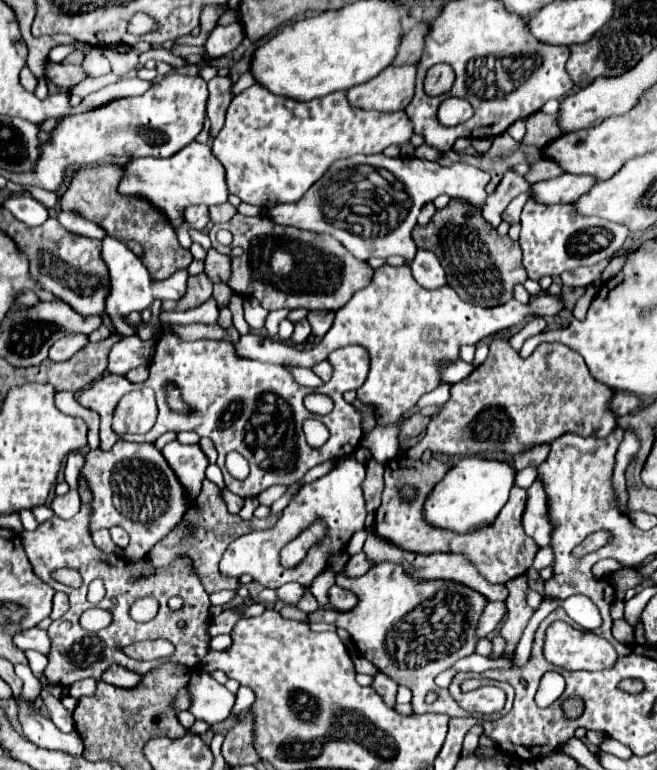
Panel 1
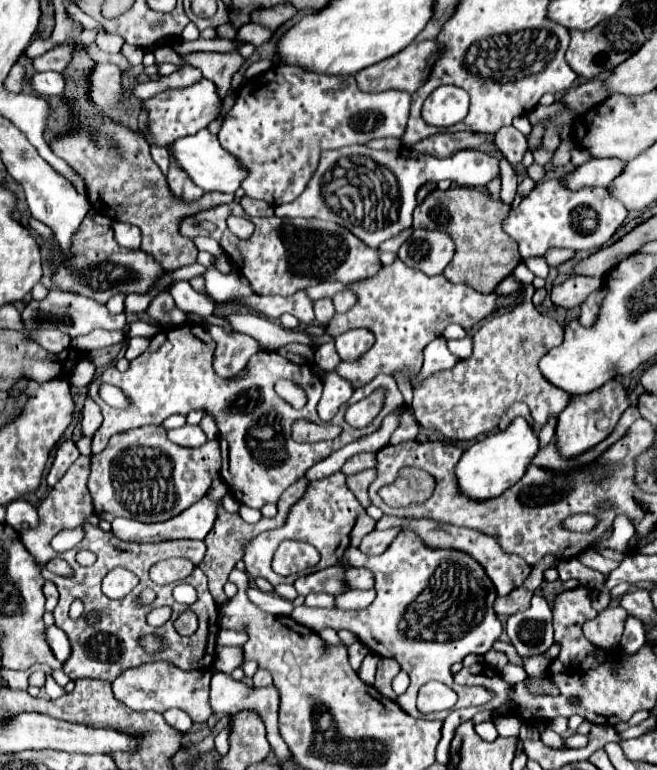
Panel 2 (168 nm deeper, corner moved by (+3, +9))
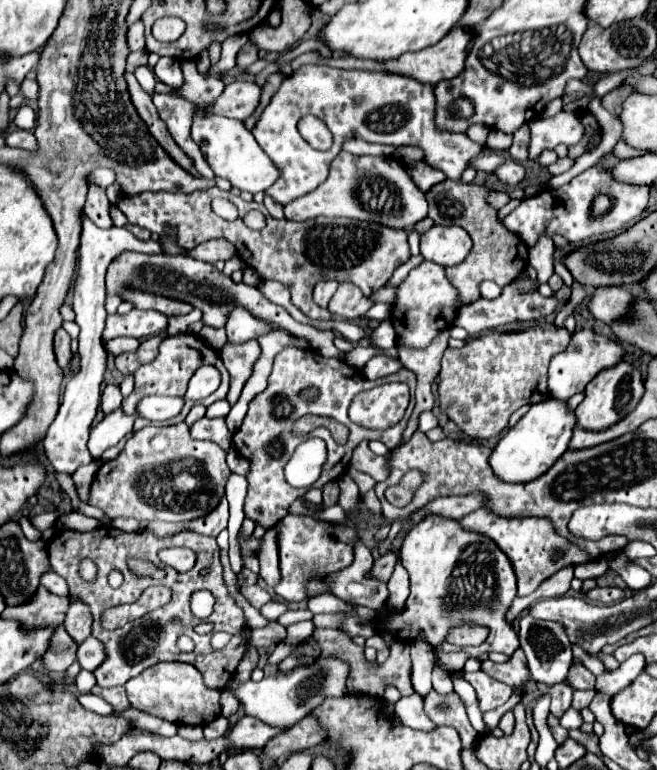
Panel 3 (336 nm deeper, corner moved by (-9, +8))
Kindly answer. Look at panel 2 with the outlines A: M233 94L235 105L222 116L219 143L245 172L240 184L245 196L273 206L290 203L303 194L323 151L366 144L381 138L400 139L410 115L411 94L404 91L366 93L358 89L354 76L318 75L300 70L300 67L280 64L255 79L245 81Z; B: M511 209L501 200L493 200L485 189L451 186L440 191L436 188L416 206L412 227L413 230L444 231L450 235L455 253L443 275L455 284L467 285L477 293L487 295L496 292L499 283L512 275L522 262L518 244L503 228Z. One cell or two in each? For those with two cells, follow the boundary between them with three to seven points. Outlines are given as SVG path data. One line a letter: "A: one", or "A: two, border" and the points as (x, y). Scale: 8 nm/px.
A: one
B: one

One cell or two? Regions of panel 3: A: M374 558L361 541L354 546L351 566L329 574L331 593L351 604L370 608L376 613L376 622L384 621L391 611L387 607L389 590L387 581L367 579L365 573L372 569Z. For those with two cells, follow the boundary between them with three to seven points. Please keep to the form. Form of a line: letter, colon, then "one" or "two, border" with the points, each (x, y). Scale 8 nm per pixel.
A: one

